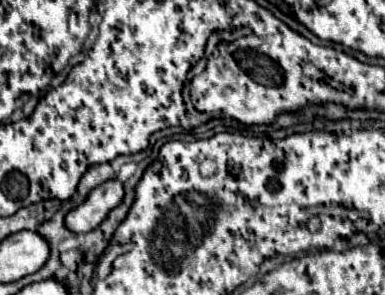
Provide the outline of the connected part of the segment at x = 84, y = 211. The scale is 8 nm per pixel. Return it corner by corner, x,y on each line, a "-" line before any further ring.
108,180
96,186
80,206
76,206
64,216
64,226
76,234
90,232
106,218
106,212
110,212
114,206
122,202
122,198
124,198
122,182

